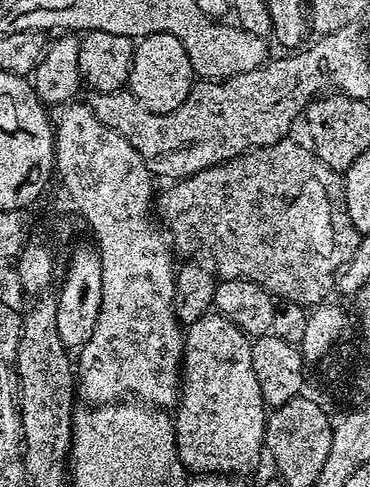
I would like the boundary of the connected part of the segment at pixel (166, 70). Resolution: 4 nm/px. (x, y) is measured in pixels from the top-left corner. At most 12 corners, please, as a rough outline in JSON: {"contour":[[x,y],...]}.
{"contour":[[173,34],[134,45],[129,91],[150,112],[172,112],[193,83]]}

